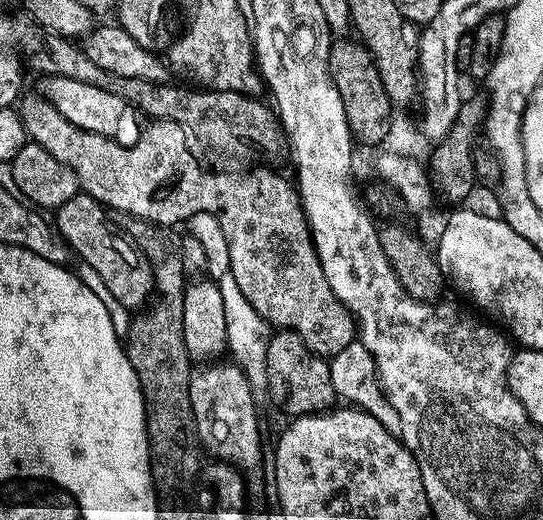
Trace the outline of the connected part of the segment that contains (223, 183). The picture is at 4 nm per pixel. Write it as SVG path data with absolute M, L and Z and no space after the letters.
M38 94L26 96L22 97L17 111L23 119L28 137L49 150L49 154L53 154L57 162L65 162L65 166L69 166L73 174L77 174L80 189L92 196L98 204L108 210L116 208L119 212L128 212L128 217L145 220L156 226L182 225L193 214L213 214L221 222L225 242L229 242L229 274L237 282L237 290L245 294L253 310L257 310L259 317L266 320L272 329L296 332L311 352L324 358L337 355L357 339L355 317L336 298L333 290L329 290L329 282L325 282L325 274L315 253L315 244L311 241L299 193L288 177L287 181L275 172L263 170L206 172L199 165L198 158L191 153L192 145L186 129L171 120L148 123L148 128L146 125L140 131L139 140L126 148L110 136L93 134L73 126L73 122L66 120L45 97Z

